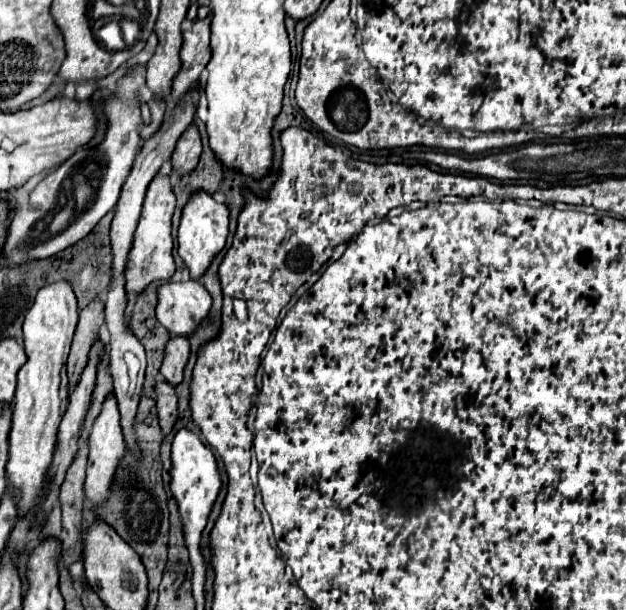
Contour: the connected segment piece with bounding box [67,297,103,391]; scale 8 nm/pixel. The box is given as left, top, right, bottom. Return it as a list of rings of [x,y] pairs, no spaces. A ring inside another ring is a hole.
[[[97,297],[85,309],[81,309],[81,313],[79,313],[75,339],[71,343],[71,353],[69,353],[69,359],[67,359],[69,391],[79,381],[79,375],[81,375],[85,363],[87,363],[87,353],[89,353],[93,341],[99,337],[101,325],[103,325],[103,297]]]

